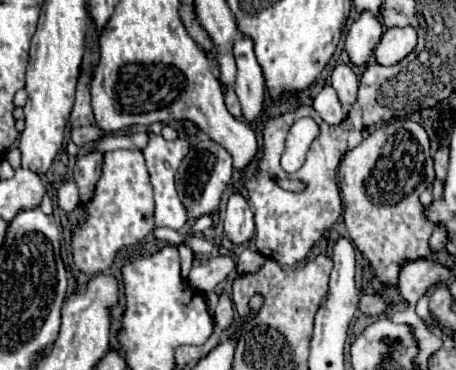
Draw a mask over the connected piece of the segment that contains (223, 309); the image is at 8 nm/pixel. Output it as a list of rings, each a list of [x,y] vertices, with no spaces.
[[[220,296],[220,302],[214,310],[214,320],[216,324],[222,328],[222,330],[228,330],[232,326],[232,320],[234,320],[234,310],[232,310],[232,300],[228,296]]]

